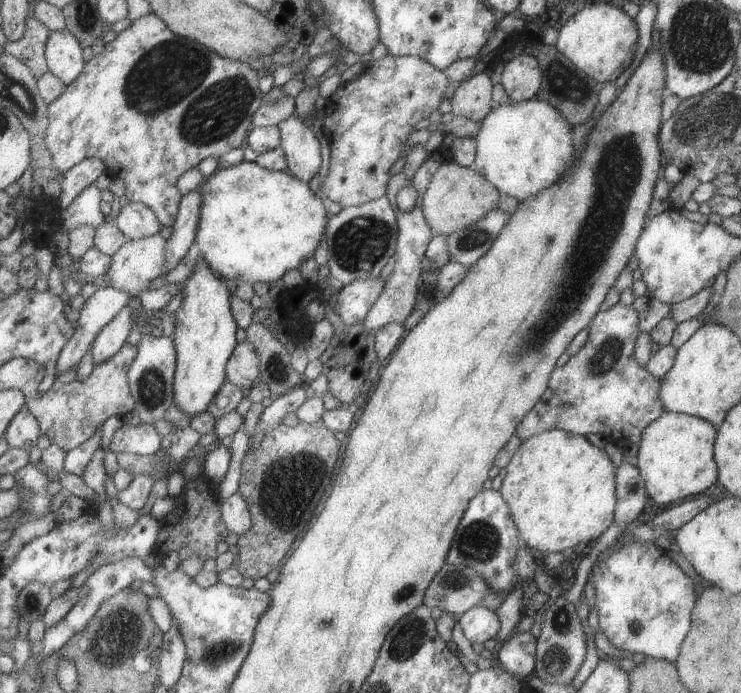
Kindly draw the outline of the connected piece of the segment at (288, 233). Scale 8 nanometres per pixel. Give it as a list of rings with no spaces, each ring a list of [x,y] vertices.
[[[242,160],[233,166],[216,169],[205,178],[200,184],[200,195],[194,241],[199,249],[198,256],[219,277],[250,285],[279,280],[285,272],[298,269],[306,258],[312,257],[323,236],[327,203],[322,203],[321,195],[315,196],[307,183],[288,172],[264,169],[255,161]]]

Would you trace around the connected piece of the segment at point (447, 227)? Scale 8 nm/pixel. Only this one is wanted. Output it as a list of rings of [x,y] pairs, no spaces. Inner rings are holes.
[[[448,160],[439,165],[427,188],[423,191],[420,207],[426,223],[434,235],[446,237],[453,231],[467,228],[476,220],[483,218],[490,210],[497,209],[498,190],[474,169],[459,166]]]

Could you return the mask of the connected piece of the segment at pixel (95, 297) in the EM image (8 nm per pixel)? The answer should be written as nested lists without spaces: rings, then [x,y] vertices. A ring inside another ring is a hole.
[[[99,287],[82,304],[78,318],[78,327],[73,337],[60,350],[56,360],[56,377],[65,370],[71,370],[81,357],[89,352],[97,333],[123,307],[127,306],[129,296],[113,287]]]

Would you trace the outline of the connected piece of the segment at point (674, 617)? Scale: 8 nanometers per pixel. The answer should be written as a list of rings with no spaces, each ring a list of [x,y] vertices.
[[[626,542],[623,548],[613,552],[589,576],[592,577],[595,589],[594,606],[597,608],[598,628],[610,644],[619,650],[641,652],[645,657],[655,659],[660,656],[666,662],[675,664],[681,640],[689,630],[689,614],[696,593],[693,582],[670,560],[666,551],[653,546],[651,542]]]

